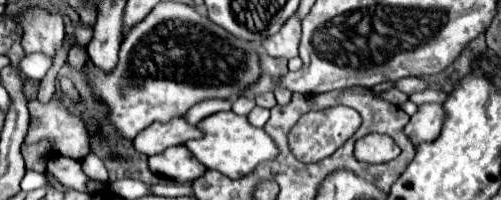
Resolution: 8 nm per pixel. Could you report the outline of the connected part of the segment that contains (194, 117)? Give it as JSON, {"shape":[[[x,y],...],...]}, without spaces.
{"shape":[[[204,100],[204,102],[198,102],[198,104],[194,104],[190,110],[188,110],[188,114],[186,114],[186,118],[188,118],[188,122],[190,124],[198,124],[200,120],[204,120],[206,116],[210,116],[210,114],[214,114],[214,112],[220,112],[220,110],[230,110],[232,108],[232,102],[230,100]]]}

